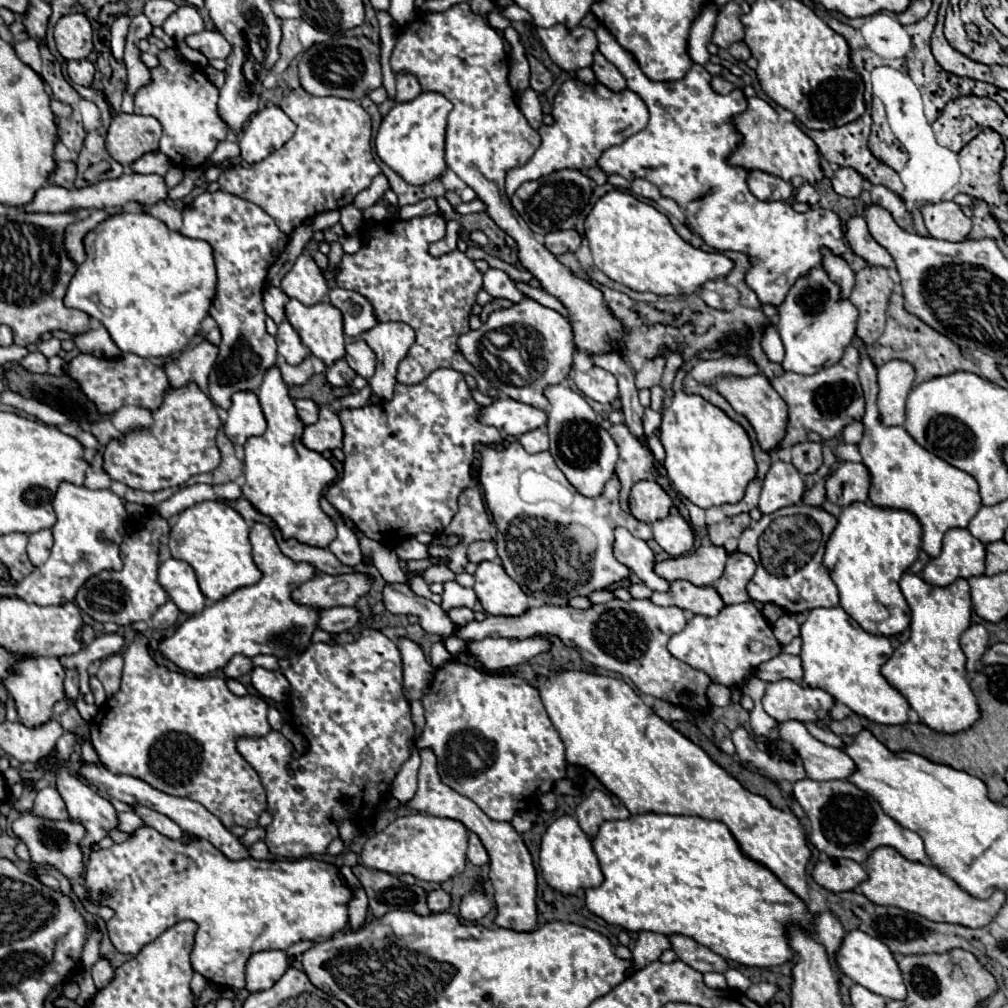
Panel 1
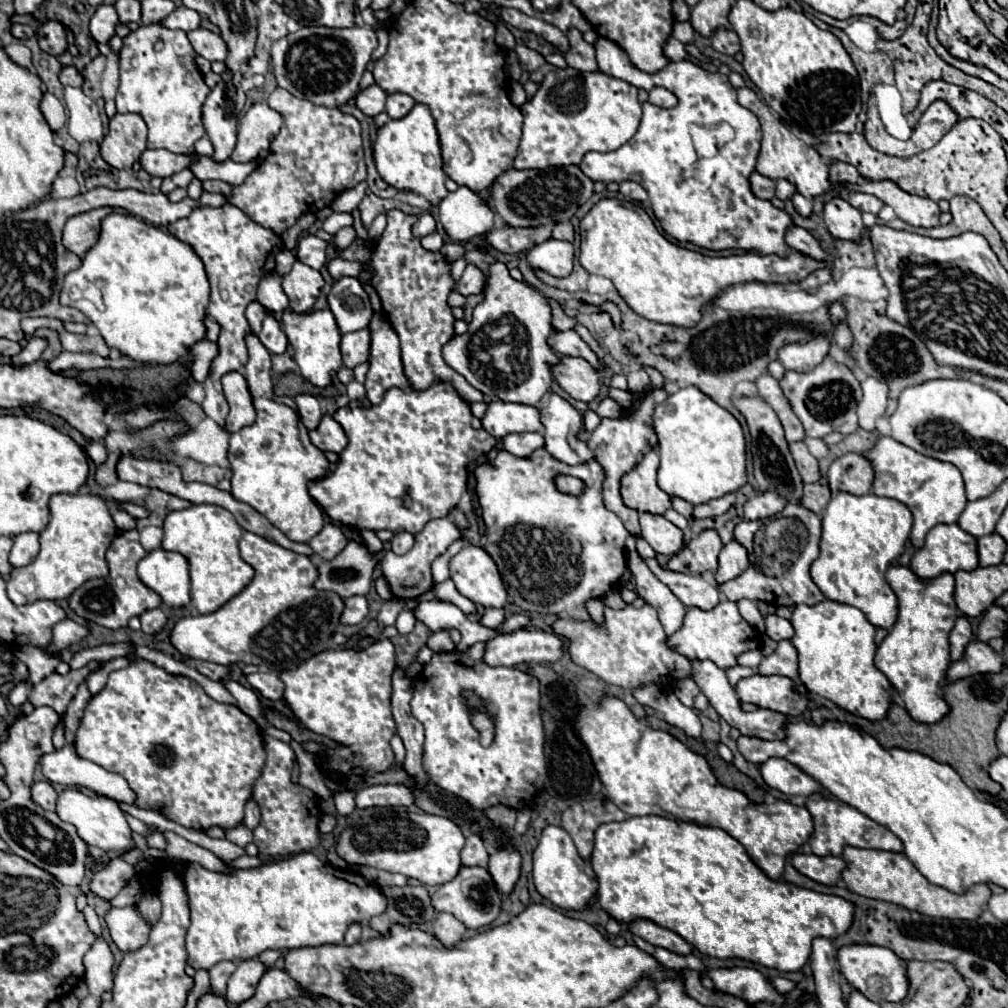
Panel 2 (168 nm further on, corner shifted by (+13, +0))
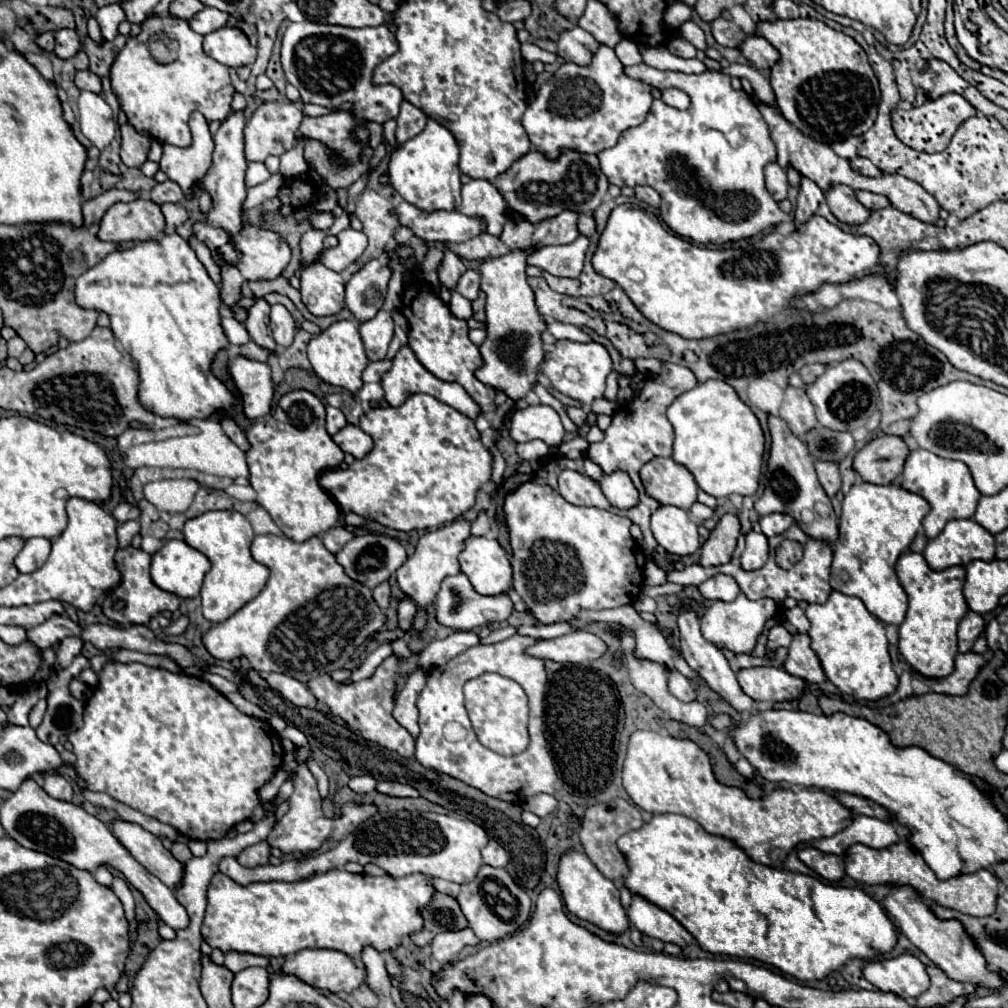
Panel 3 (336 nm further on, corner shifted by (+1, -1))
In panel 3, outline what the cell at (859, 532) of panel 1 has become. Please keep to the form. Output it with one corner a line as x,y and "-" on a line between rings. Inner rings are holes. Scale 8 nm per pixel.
853,484
843,500
839,536
833,544
831,588
861,598
875,618
899,626
907,614
907,594
897,580
895,562
909,550
927,512
929,504
925,498
907,492
897,484

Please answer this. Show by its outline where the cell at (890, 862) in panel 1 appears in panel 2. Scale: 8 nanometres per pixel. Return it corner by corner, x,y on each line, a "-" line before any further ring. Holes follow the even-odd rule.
845,847
841,857
847,865
845,871
841,873
841,879
847,883
847,887
851,891
855,891
859,895
867,895
871,899
887,899
889,903
899,903
901,907
911,907
911,911
919,911
923,915
973,921
981,915
981,911
985,909
985,905
991,897
991,891
985,883
969,887
963,895
957,895
943,887
933,885
911,865
911,861
903,853

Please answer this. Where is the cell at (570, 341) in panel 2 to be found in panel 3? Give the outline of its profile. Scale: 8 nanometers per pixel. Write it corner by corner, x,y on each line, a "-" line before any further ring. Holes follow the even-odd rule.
547,322
547,330
543,332
541,338
543,338
545,346
555,344
557,340
571,340
571,342
581,342
581,344
593,342
591,336
587,332
583,332
581,328
571,326
571,324
561,324
561,322

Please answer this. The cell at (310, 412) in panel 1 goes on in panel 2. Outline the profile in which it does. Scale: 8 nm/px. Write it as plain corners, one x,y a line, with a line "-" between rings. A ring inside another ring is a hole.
297,395
295,401
297,401
297,409
299,409
299,415
301,415
305,427
307,429
317,429
319,421
323,417
319,401
313,395

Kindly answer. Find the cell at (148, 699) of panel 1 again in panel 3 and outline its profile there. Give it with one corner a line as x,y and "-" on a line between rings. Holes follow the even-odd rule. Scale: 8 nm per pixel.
107,664
105,666
99,672
99,684
93,692
93,698
85,704
83,726
79,730
71,732
69,740
71,740
73,752
77,756
75,770
87,782
89,790
107,792
111,798
147,814
147,816
153,816
153,818
157,818
165,824
171,824
173,828
177,828
189,840
205,840
205,842
223,838
227,834
227,830
231,830
235,824
251,818
253,808
257,804
261,804
259,794
257,794
259,788
275,776
275,772
279,770
281,760
283,760
281,738
271,728
269,722
263,722
259,718
253,718
253,716
247,716
247,714
239,712
221,692
217,692
209,682
205,682
201,678
187,676
187,674
173,674
165,668
151,668
151,666
145,666
145,664

